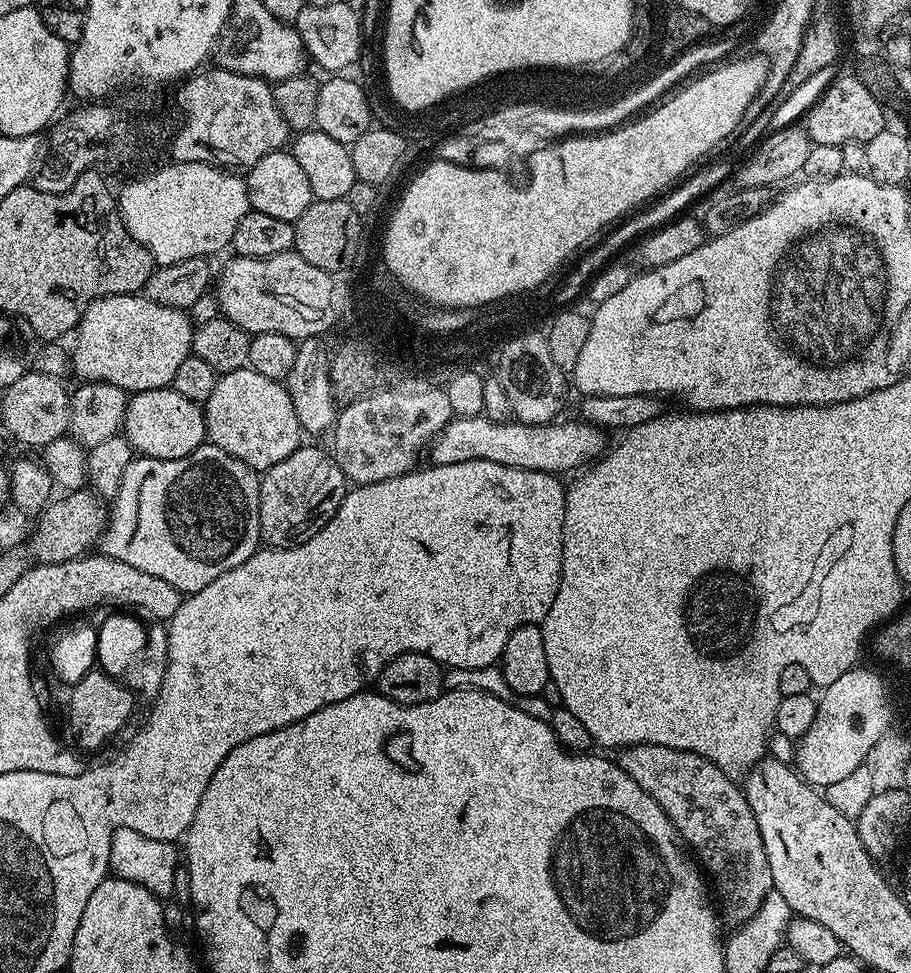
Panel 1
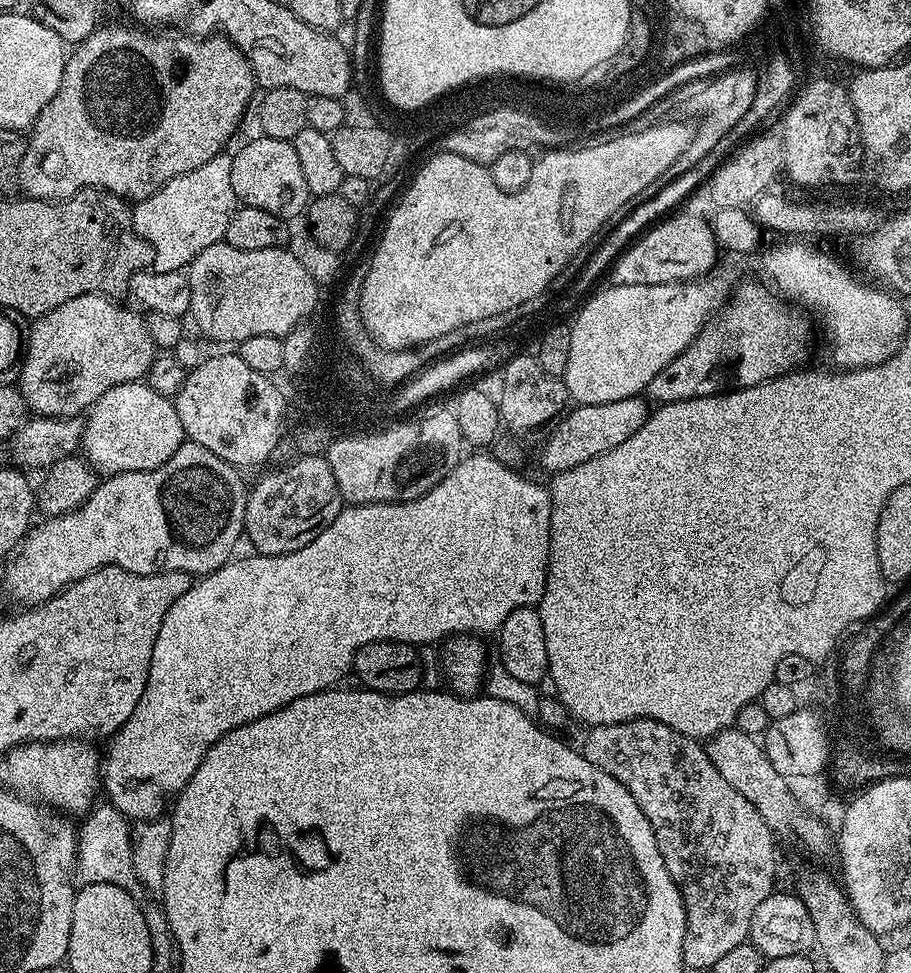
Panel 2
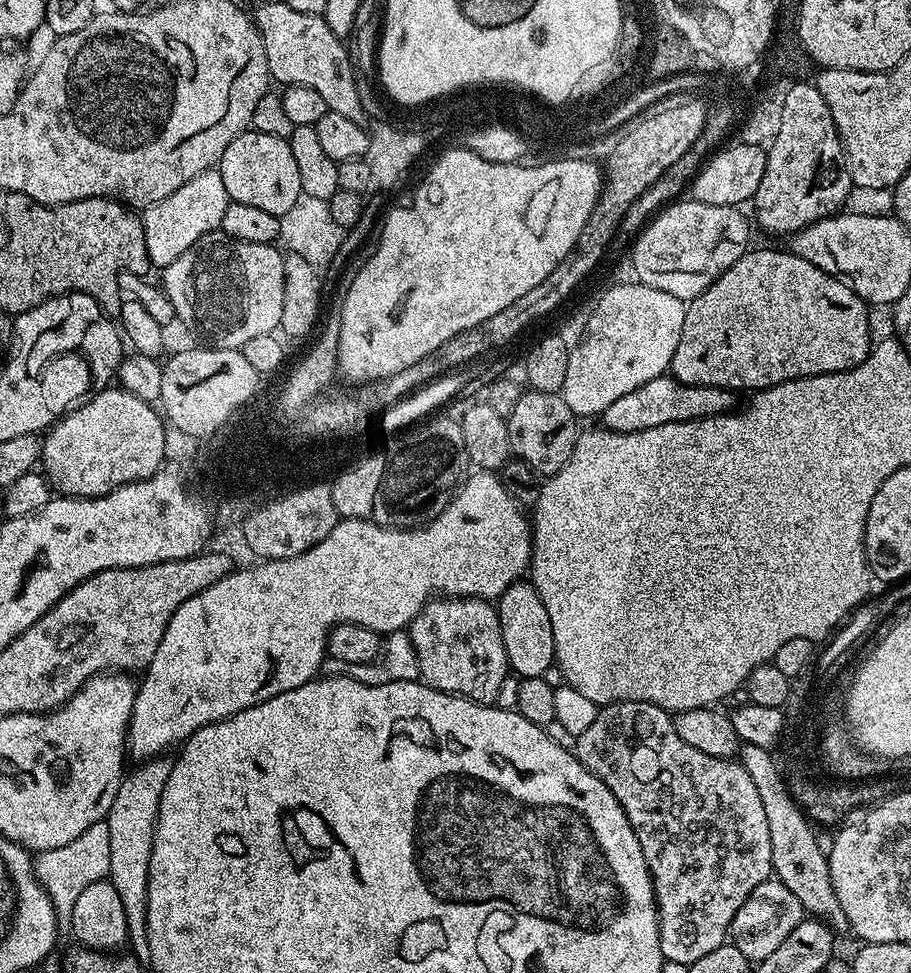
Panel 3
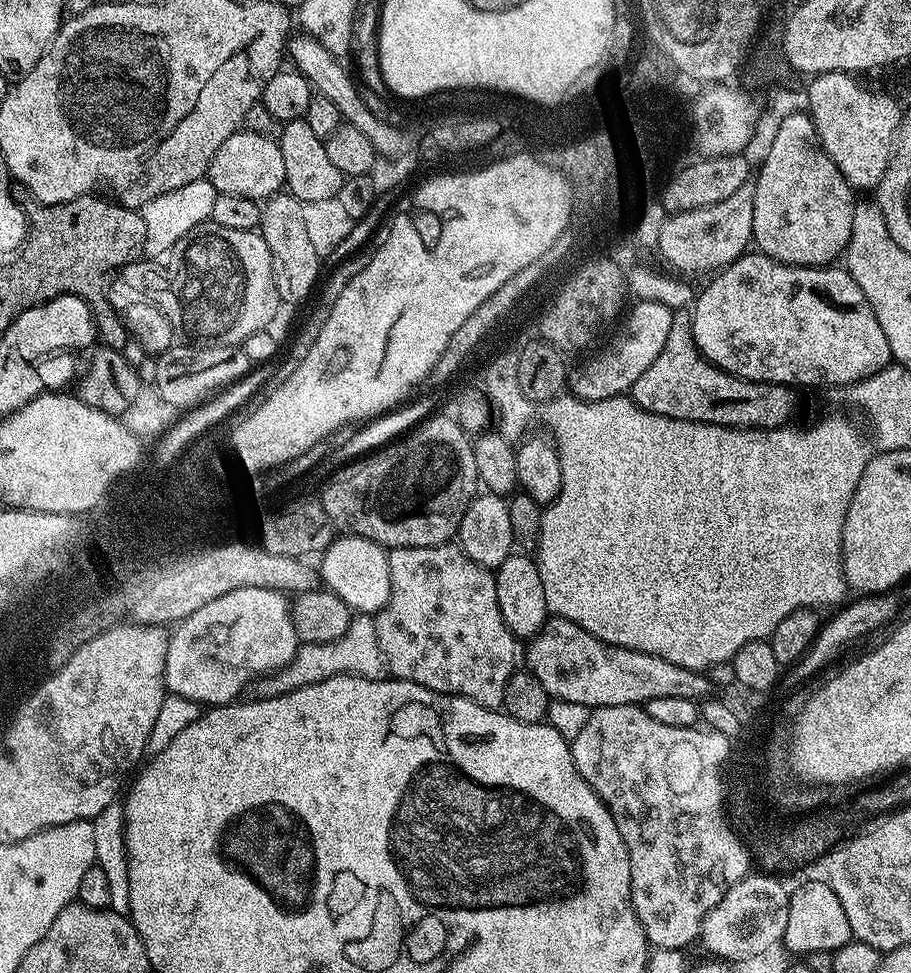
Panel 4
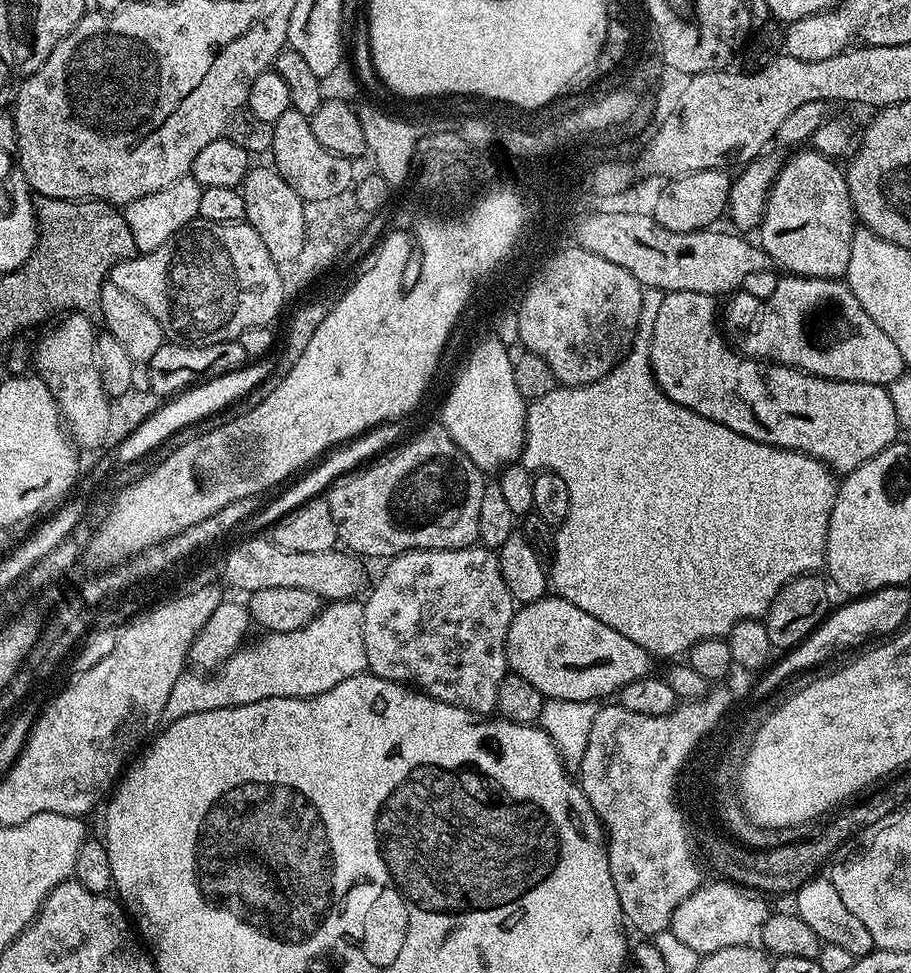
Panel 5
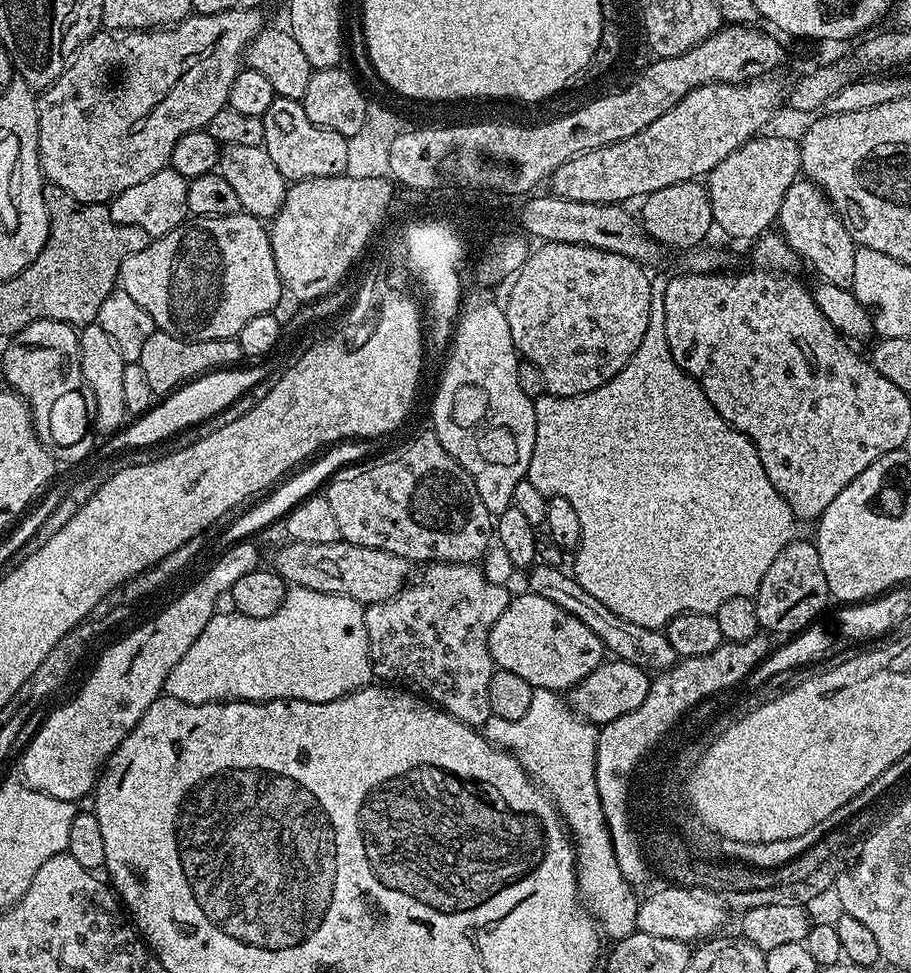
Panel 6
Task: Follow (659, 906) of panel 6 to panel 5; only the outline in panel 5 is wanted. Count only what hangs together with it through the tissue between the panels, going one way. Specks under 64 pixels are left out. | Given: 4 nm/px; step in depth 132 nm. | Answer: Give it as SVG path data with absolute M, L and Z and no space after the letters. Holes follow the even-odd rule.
M716 882L709 886L701 886L697 892L690 894L674 910L670 931L691 949L698 953L705 954L722 950L723 947L751 945L757 939L762 930L762 926L768 921L770 907L768 908L765 894L756 892L754 889L741 888L740 886L729 882Z

